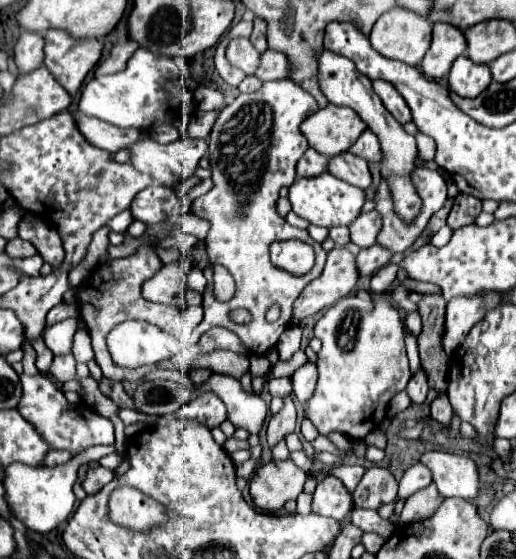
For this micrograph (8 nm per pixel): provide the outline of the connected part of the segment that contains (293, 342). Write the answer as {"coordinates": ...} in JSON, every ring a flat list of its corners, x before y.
{"coordinates":[[289,325,289,329,285,329,285,333,281,335,281,341,277,343,281,361,289,359,295,351,299,351,299,343,301,343,301,325]]}

